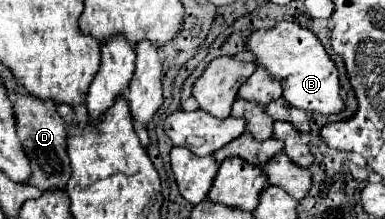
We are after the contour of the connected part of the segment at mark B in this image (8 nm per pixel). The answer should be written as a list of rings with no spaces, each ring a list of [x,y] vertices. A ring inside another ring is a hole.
[[[278,22],[272,30],[254,30],[246,38],[246,48],[256,56],[256,64],[282,84],[282,98],[288,106],[320,114],[332,114],[344,108],[338,70],[320,40],[308,28],[302,28],[296,22]]]

